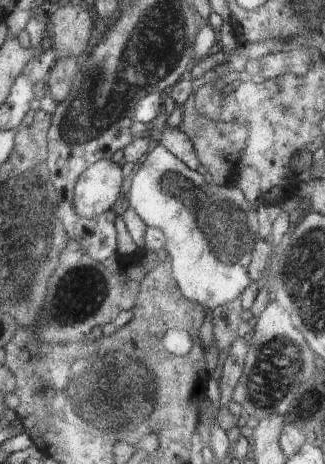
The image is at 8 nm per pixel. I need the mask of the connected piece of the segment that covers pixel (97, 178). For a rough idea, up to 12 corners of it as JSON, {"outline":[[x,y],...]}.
{"outline":[[92,164],[78,180],[73,204],[93,218],[122,204],[123,168]]}

